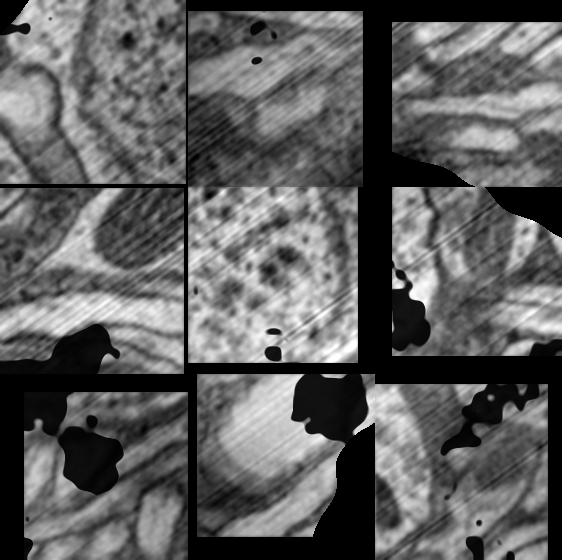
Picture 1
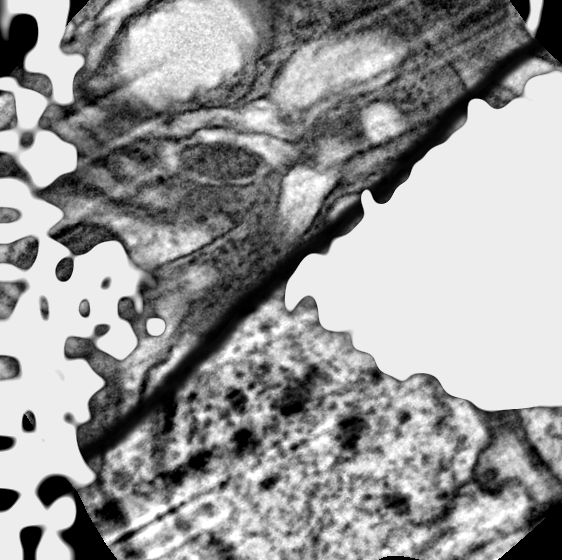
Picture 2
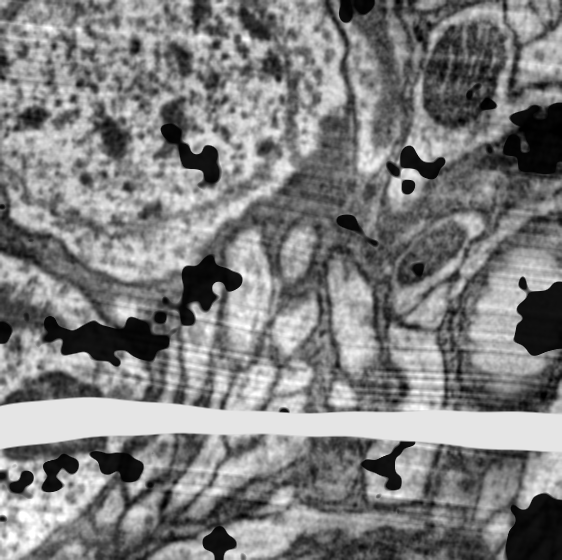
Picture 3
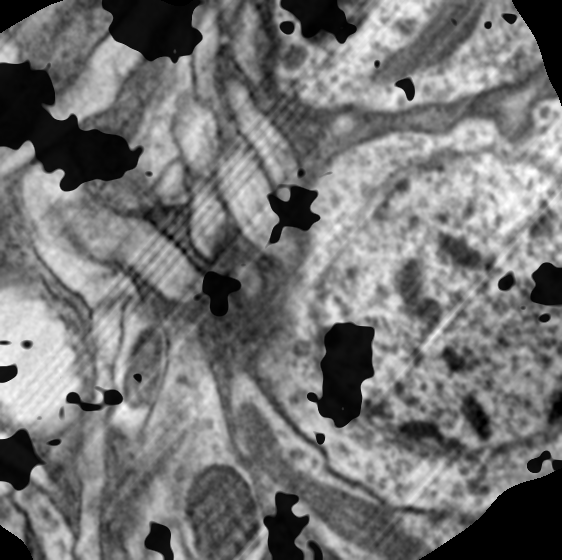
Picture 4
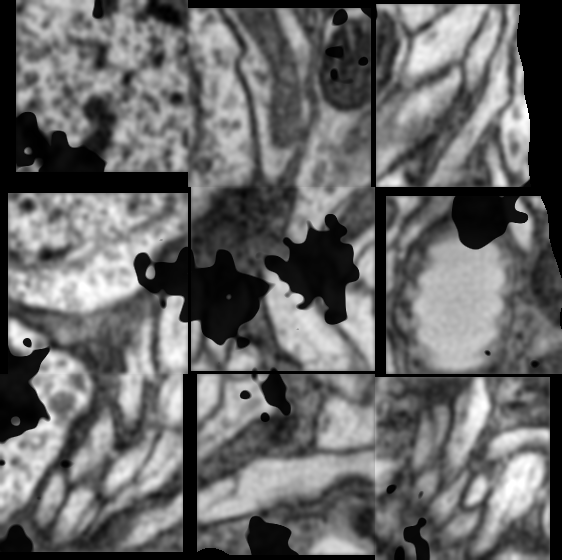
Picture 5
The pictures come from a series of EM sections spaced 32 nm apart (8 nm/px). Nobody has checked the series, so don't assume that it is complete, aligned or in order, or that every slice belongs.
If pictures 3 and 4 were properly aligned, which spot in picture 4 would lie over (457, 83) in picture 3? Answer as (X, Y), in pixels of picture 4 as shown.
(220, 505)

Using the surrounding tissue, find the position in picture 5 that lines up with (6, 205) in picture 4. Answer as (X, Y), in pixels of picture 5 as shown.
(377, 434)

